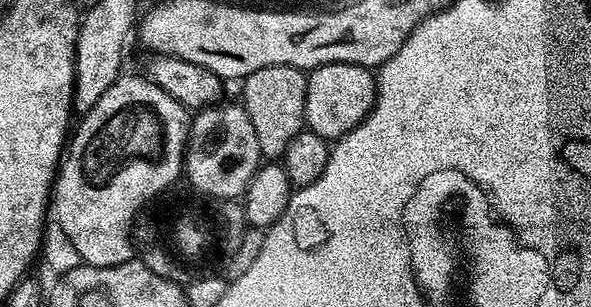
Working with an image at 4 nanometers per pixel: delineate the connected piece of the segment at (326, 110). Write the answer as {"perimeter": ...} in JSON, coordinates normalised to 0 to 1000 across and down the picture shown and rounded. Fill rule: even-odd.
{"perimeter":[[[547,208],[519,238],[521,290],[514,397],[519,427],[557,463],[574,459],[626,371],[636,329],[636,254],[621,218],[606,208]]]}

